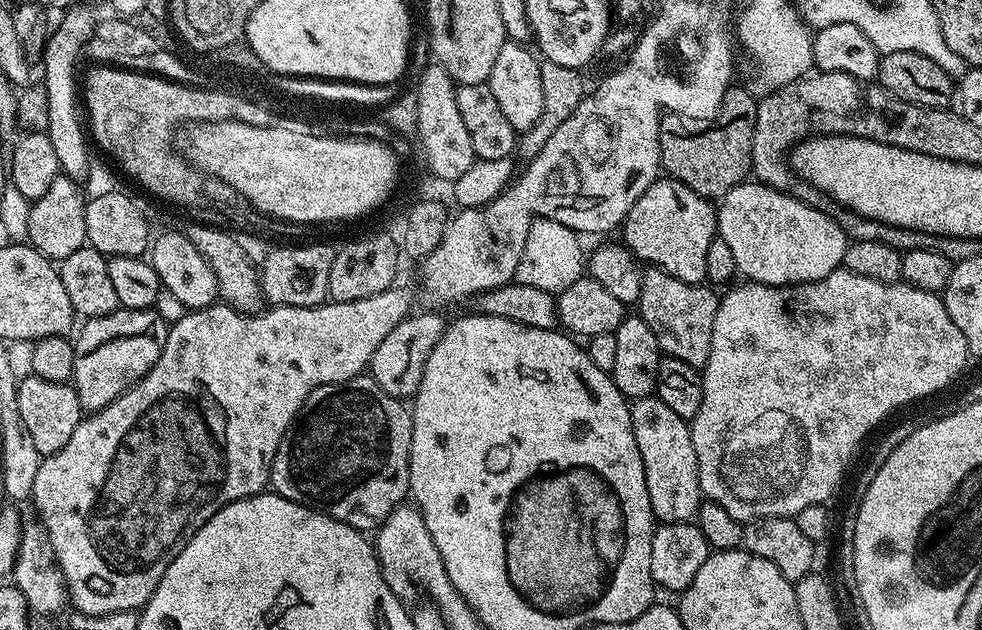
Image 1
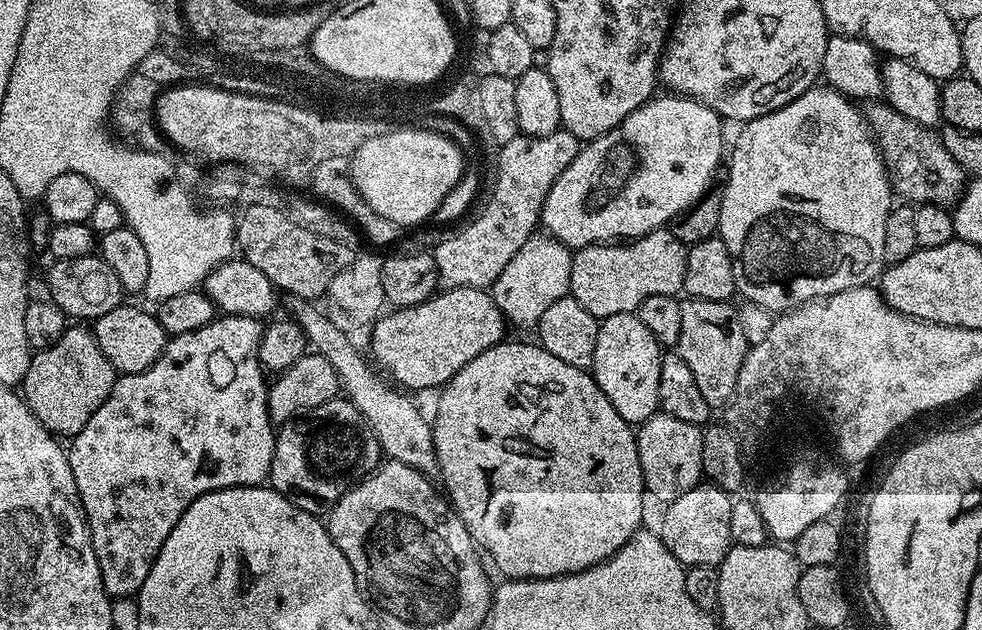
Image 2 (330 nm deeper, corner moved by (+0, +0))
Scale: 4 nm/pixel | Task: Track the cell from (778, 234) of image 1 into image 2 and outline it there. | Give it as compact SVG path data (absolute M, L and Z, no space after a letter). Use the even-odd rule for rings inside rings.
M813 86L794 102L782 106L765 116L747 121L744 128L736 136L736 145L731 145L728 164L728 181L724 184L724 192L720 196L722 214L720 215L720 239L726 242L726 250L730 250L730 258L734 266L734 282L737 293L748 300L753 300L760 308L769 308L772 314L791 312L793 308L801 308L811 300L823 300L830 294L838 294L842 290L850 290L854 286L871 285L881 275L885 267L882 245L886 243L886 218L888 211L894 206L894 189L888 175L888 169L880 149L869 129L865 113L860 112L849 97L829 86Z

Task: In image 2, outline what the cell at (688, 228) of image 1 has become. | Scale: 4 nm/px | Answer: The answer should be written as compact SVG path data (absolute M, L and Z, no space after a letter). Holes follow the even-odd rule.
M667 227L656 228L627 242L605 242L572 253L569 293L598 318L635 312L650 294L676 296L686 278L688 248Z

